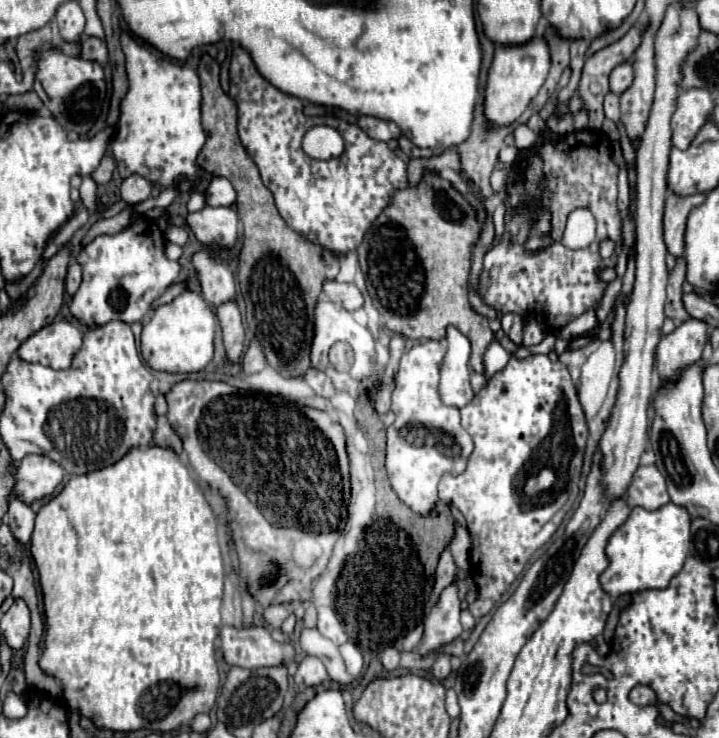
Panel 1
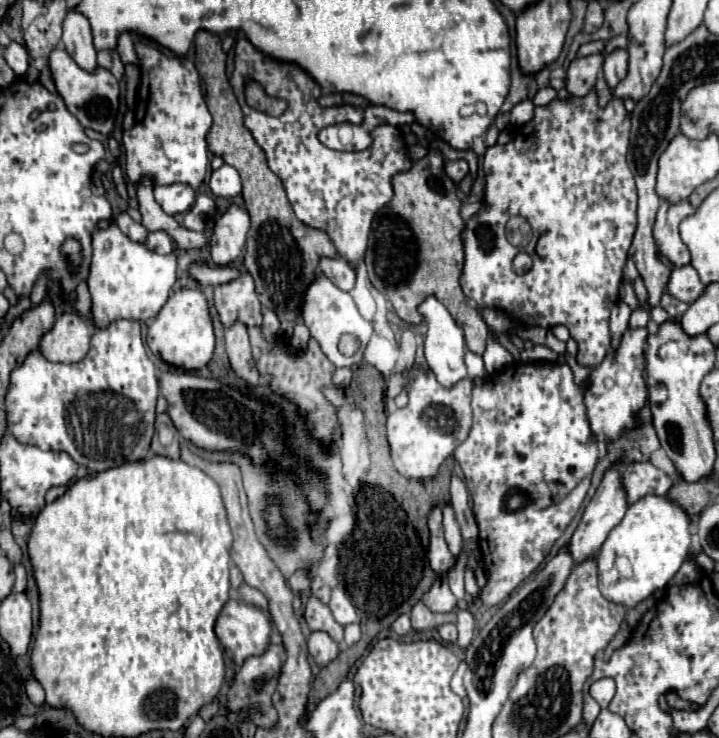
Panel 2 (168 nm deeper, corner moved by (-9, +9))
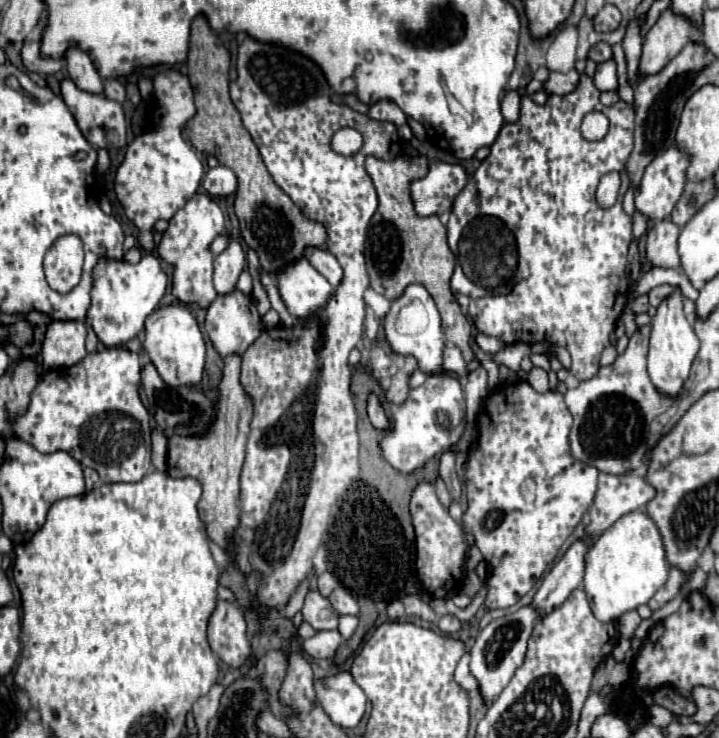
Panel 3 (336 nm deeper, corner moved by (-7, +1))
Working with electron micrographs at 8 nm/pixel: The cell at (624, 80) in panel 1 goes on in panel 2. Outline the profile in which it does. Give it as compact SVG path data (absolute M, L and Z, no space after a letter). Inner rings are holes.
M614 50L606 54L604 60L604 78L610 88L616 88L620 80L624 80L628 74L628 52L626 50Z

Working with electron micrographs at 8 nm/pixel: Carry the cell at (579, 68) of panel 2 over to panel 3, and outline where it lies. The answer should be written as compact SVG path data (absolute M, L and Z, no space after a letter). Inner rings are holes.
M572 68L568 72L550 72L548 80L544 82L544 92L546 94L568 94L570 90L574 90L578 86L578 78L580 74Z

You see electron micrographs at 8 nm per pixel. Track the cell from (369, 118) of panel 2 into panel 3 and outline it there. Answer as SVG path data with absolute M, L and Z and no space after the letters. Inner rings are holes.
M380 100L376 104L370 106L370 112L368 112L370 118L374 120L384 120L384 122L394 122L396 126L402 126L406 124L406 116L404 112L392 102L392 100Z

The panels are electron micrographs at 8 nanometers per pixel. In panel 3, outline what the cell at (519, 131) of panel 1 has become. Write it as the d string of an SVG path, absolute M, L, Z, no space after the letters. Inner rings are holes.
M514 90L504 92L502 100L500 100L500 110L506 122L514 122L514 118L518 118L518 106L520 106L520 96Z

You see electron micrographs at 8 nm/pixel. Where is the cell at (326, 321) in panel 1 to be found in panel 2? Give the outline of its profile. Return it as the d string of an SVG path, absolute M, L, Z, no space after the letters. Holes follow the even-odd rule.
M318 276L316 282L312 282L312 286L308 288L308 294L306 294L306 300L304 300L304 310L302 310L302 318L304 318L304 324L308 326L310 330L310 336L320 344L322 352L330 358L330 362L334 366L354 366L354 364L360 364L360 354L354 356L354 358L344 358L340 352L338 352L338 338L342 334L360 334L360 342L362 346L366 346L374 334L374 328L372 328L372 322L364 320L360 316L360 312L356 310L354 302L352 302L352 296L344 290L340 290L336 284L332 284L328 278L324 276Z

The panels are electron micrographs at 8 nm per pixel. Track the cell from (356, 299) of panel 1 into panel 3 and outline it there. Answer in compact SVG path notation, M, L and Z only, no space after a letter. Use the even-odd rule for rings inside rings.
M308 246L304 252L306 252L308 262L310 262L332 286L338 286L338 284L340 284L340 280L342 280L342 266L338 264L338 260L336 260L328 250Z

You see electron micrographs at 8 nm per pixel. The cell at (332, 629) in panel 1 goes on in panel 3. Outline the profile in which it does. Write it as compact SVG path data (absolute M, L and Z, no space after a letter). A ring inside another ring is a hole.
M338 586L330 594L330 602L338 610L338 614L354 614L354 616L358 614L358 602L356 602L356 598L344 586Z

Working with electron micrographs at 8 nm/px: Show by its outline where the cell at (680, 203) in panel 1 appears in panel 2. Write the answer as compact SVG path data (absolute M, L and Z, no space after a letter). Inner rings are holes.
M668 200L660 202L660 210L654 224L654 238L658 242L658 250L662 252L662 256L666 256L666 260L670 260L672 266L676 268L690 264L690 252L680 238L678 226L694 210L696 208L688 200L682 200L676 204Z

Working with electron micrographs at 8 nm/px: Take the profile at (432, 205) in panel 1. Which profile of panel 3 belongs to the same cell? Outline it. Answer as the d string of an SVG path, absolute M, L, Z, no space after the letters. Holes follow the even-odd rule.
M374 156L366 158L366 172L370 174L374 188L378 192L378 214L380 218L374 218L368 230L368 240L366 240L366 268L370 274L370 286L384 294L388 300L398 298L398 294L402 294L402 290L408 284L422 284L426 286L426 290L430 292L430 296L434 298L440 318L442 318L442 332L446 336L446 340L450 340L454 346L460 348L464 362L472 362L474 360L474 352L470 348L470 330L472 324L470 320L460 312L460 306L450 290L450 276L454 270L454 254L448 248L446 242L446 226L440 222L438 216L428 216L428 218L418 218L418 214L414 212L414 204L410 202L410 190L408 184L414 178L422 178L422 174L426 174L428 170L428 160L424 156L416 156L416 158L394 158L394 160L380 160Z

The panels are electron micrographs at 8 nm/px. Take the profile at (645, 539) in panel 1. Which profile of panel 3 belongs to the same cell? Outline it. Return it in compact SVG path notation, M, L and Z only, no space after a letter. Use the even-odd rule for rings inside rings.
M640 510L616 520L596 538L584 558L584 592L592 600L592 612L600 622L616 622L622 614L646 604L664 586L670 568L658 528Z

